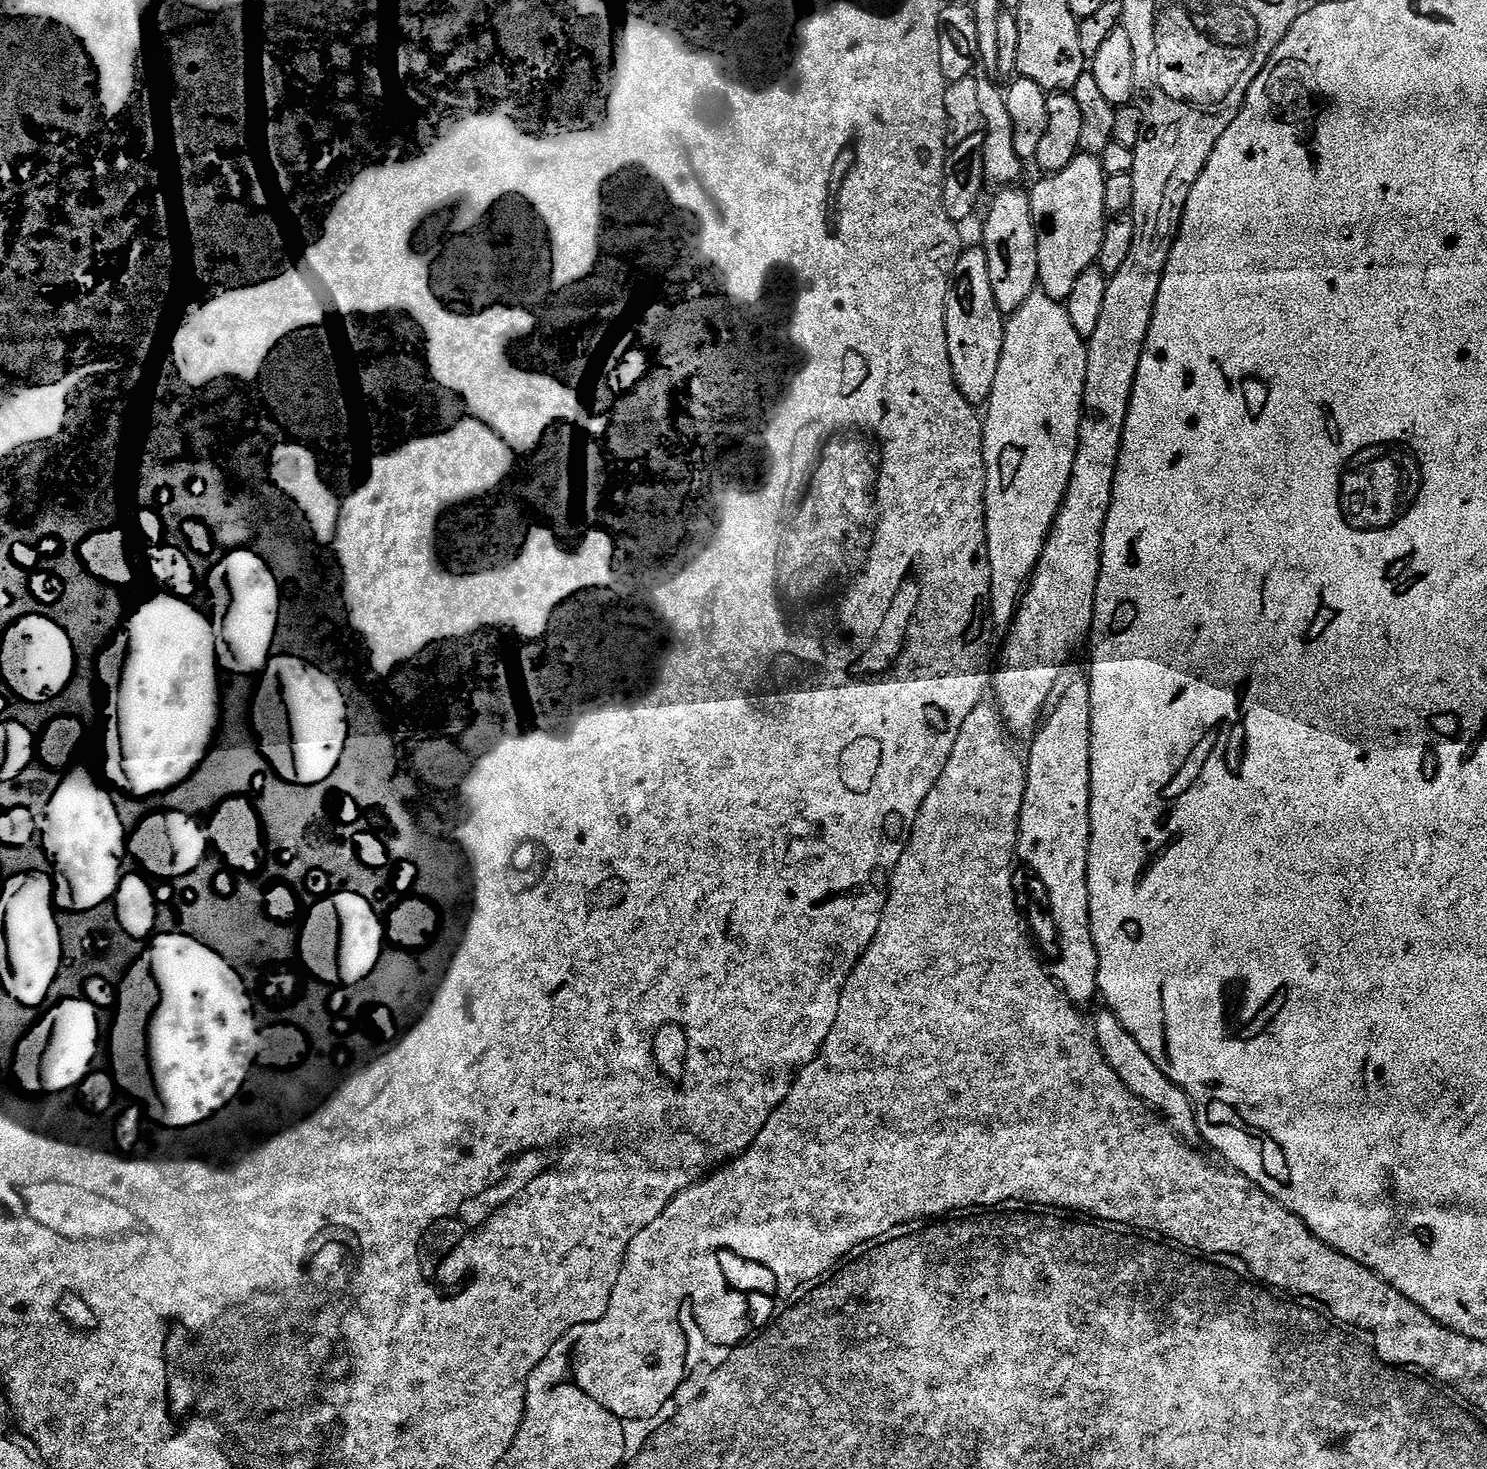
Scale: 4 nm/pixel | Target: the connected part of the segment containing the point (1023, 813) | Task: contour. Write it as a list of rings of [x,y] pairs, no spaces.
[[[1087,679],[1072,680],[1068,685],[1063,685],[1062,691],[1055,697],[1050,711],[1043,717],[1042,723],[1037,727],[1031,737],[1032,749],[1026,752],[1026,794],[1022,798],[1022,810],[1020,811],[1020,843],[1018,845],[1018,856],[1021,861],[1032,867],[1034,875],[1040,879],[1042,887],[1048,891],[1048,908],[1052,911],[1052,920],[1056,923],[1056,936],[1060,939],[1060,961],[1056,964],[1056,969],[1051,969],[1050,975],[1055,980],[1056,985],[1063,990],[1065,996],[1077,1006],[1085,1006],[1092,999],[1097,999],[1098,989],[1098,950],[1094,946],[1094,938],[1090,930],[1090,910],[1088,909],[1088,855],[1090,854],[1090,734],[1092,733],[1092,719],[1090,718],[1090,686]]]

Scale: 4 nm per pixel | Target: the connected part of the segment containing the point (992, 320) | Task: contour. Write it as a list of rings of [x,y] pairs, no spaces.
[[[965,247],[954,266],[948,286],[946,334],[954,382],[973,406],[987,405],[990,390],[994,390],[994,377],[998,374],[998,362],[1002,358],[1005,323],[1005,313],[1000,312],[994,302],[990,266],[983,247]]]

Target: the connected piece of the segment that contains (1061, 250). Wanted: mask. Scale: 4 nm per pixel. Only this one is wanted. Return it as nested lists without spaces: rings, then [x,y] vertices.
[[[1079,154],[1061,172],[1041,175],[1041,180],[1027,193],[1038,238],[1038,288],[1061,302],[1068,301],[1078,278],[1100,258],[1102,238],[1110,219],[1106,210],[1106,171],[1100,163],[1101,157]]]

